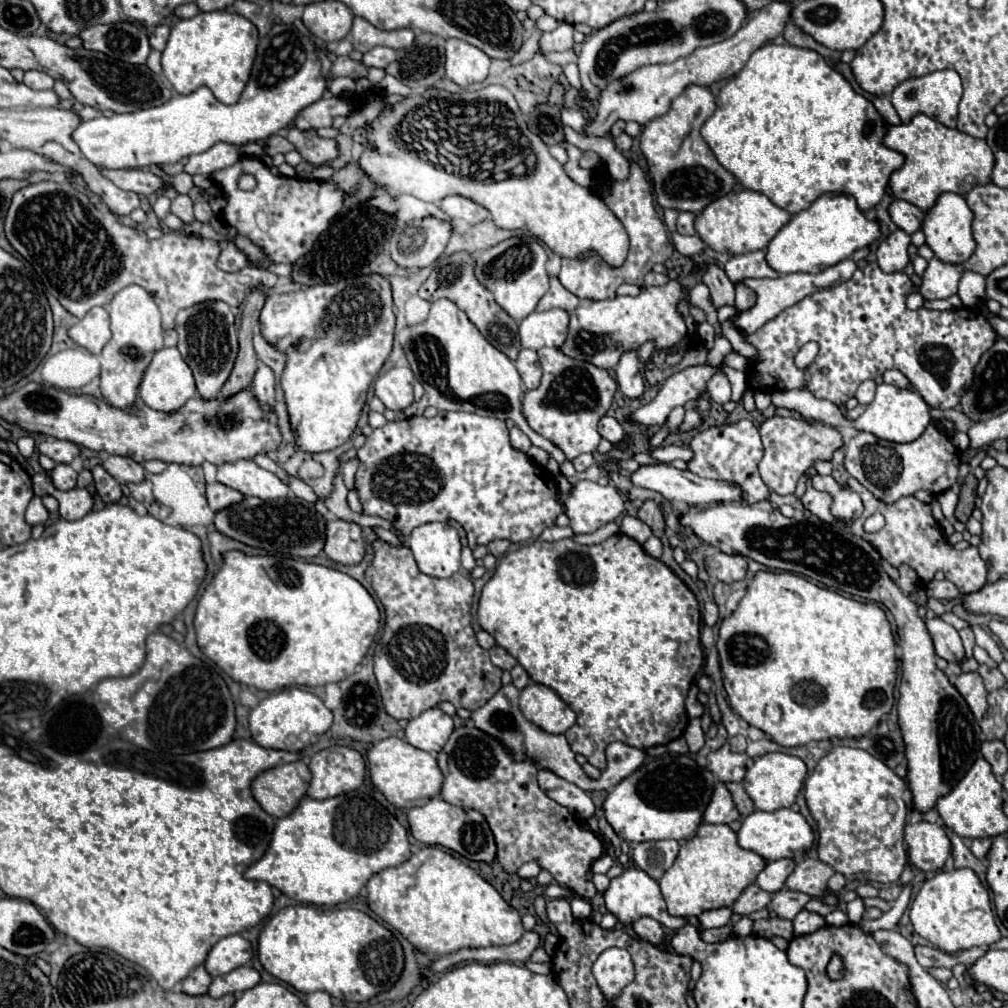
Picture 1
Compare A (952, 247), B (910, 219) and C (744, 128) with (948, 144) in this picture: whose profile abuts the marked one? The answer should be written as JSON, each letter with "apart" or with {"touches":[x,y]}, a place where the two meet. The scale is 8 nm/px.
{"A":{"touches":[945,193]},"B":{"touches":[911,203]},"C":{"touches":[896,151]}}

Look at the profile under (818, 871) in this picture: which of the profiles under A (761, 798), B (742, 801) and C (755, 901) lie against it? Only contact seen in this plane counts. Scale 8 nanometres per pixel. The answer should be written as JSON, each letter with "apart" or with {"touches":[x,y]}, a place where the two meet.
{"A":"apart","B":"apart","C":"apart"}

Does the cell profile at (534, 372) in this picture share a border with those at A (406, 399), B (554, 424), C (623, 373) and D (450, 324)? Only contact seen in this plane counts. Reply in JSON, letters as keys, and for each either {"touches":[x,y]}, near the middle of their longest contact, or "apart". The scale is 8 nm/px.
{"A":"apart","B":{"touches":[541,373]},"C":"apart","D":{"touches":[519,374]}}

